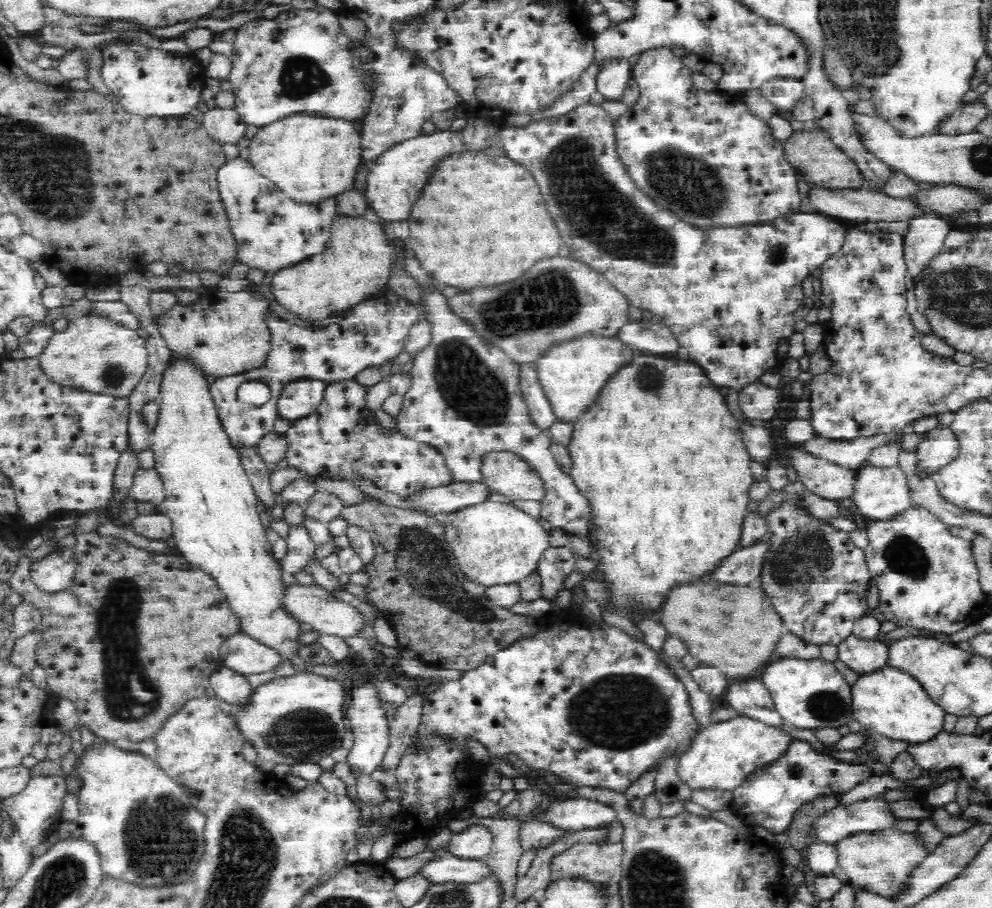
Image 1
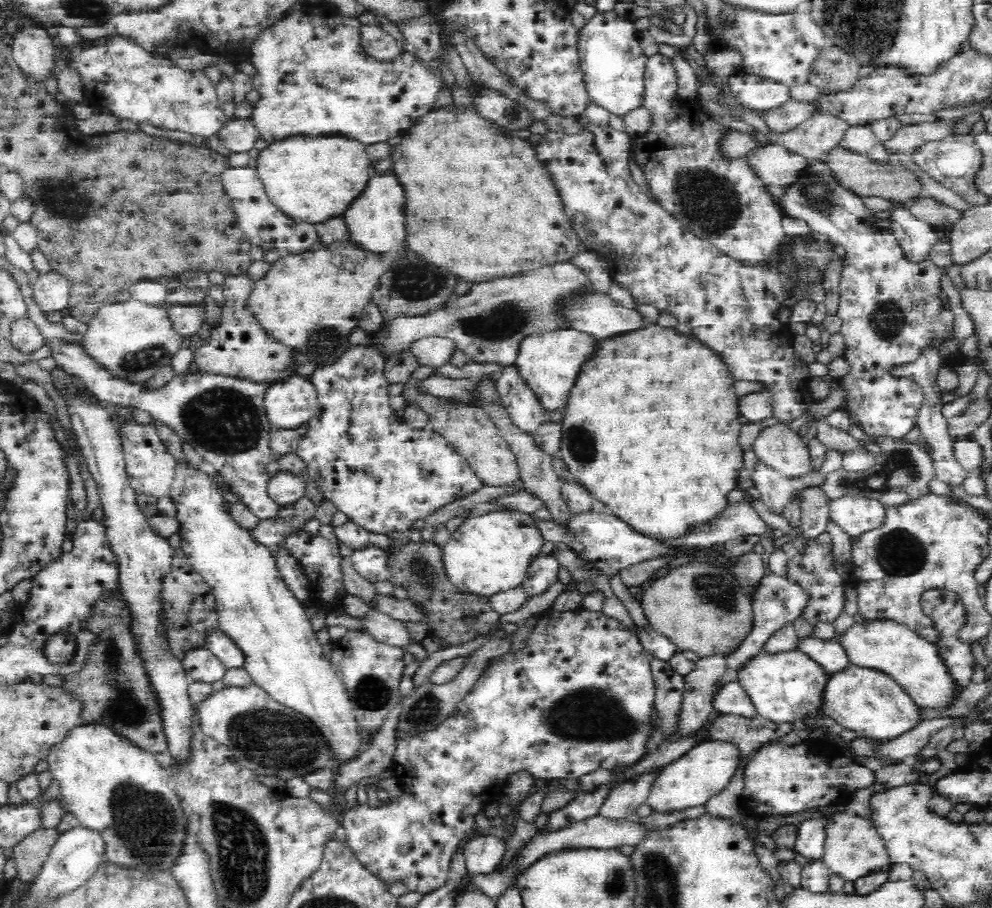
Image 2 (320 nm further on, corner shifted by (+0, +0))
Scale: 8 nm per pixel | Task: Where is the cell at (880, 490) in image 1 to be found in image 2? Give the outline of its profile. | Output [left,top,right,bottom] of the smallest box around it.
[829,496,887,538]

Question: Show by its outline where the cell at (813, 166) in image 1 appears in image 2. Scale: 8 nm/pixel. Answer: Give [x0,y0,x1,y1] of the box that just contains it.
[823,145,922,202]

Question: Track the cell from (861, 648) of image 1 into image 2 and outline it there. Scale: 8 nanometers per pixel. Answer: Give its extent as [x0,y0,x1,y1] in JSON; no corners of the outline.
[798,636,850,674]

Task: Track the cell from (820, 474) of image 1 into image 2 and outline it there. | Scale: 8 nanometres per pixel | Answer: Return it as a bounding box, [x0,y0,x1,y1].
[753,424,814,479]

